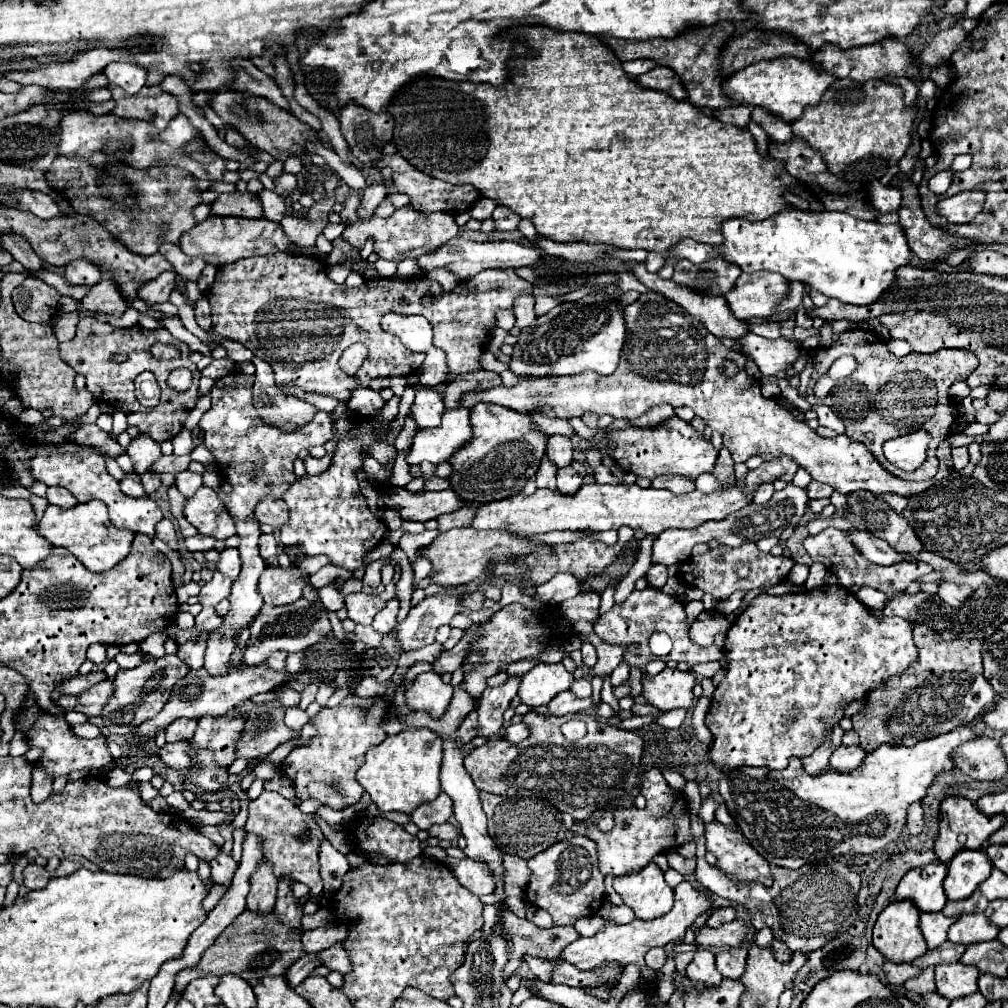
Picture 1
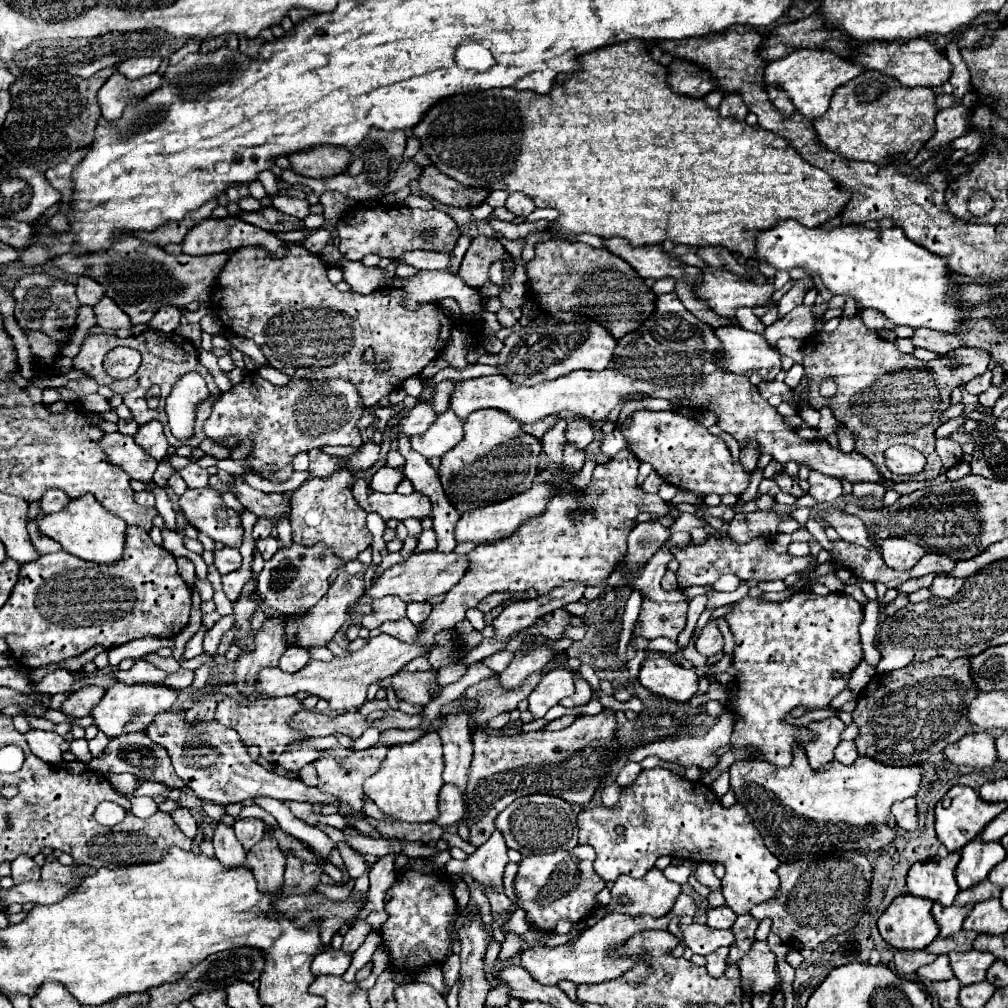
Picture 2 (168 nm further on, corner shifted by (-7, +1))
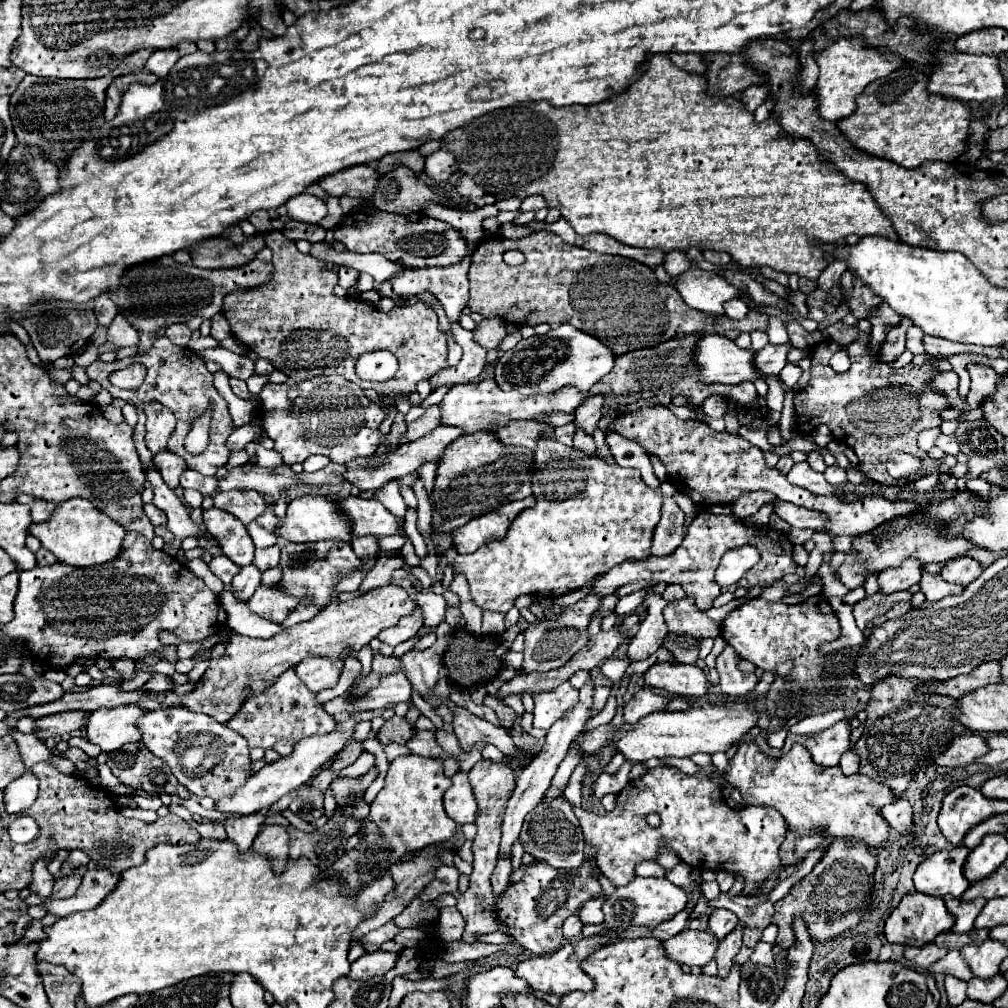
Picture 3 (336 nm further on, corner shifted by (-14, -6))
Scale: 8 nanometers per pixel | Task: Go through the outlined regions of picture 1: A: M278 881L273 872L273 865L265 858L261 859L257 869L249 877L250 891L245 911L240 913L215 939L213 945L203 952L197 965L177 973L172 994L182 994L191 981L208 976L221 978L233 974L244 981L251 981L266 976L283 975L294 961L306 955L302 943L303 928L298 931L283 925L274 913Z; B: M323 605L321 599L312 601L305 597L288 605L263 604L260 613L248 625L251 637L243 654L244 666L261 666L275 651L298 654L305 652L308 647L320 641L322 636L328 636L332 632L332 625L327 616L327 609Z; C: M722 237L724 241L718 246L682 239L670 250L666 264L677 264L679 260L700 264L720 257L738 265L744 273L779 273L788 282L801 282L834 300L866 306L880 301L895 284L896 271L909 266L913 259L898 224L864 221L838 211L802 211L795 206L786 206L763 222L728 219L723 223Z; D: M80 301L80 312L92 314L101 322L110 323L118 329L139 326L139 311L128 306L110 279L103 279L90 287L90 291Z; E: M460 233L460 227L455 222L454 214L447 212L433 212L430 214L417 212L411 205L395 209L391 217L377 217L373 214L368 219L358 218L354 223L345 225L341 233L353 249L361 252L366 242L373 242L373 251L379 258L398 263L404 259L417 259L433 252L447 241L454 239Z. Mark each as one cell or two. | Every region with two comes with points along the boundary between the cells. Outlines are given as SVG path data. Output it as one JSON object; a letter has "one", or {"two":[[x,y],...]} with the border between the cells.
{"A":{"two":[[246,908],[261,914],[273,912]]},"B":"one","C":"one","D":{"two":[[128,306],[119,316],[115,316],[110,312],[96,312],[92,314]]},"E":"one"}

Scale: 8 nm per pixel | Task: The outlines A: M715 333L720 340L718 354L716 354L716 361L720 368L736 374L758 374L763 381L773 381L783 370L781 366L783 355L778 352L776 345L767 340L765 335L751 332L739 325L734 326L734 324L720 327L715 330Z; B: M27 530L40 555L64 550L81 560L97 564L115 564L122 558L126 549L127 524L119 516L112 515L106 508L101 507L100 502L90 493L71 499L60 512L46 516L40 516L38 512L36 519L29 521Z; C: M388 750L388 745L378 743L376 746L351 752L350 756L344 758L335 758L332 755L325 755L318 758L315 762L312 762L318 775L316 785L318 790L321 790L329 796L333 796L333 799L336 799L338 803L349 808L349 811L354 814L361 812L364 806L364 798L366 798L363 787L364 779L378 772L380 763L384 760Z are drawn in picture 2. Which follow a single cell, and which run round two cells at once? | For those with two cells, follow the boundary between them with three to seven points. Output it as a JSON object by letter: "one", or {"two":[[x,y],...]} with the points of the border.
{"A":"one","B":{"two":[[44,516],[38,523],[38,528],[49,538],[54,539],[63,549]]},"C":"one"}

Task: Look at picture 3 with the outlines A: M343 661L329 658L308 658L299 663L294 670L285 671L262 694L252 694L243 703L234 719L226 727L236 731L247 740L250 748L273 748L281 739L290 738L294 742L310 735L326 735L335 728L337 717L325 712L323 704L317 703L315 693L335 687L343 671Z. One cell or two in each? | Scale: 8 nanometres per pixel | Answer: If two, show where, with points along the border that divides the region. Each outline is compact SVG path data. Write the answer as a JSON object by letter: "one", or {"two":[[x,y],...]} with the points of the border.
{"A":{"two":[[294,670],[300,681],[314,693]]}}

